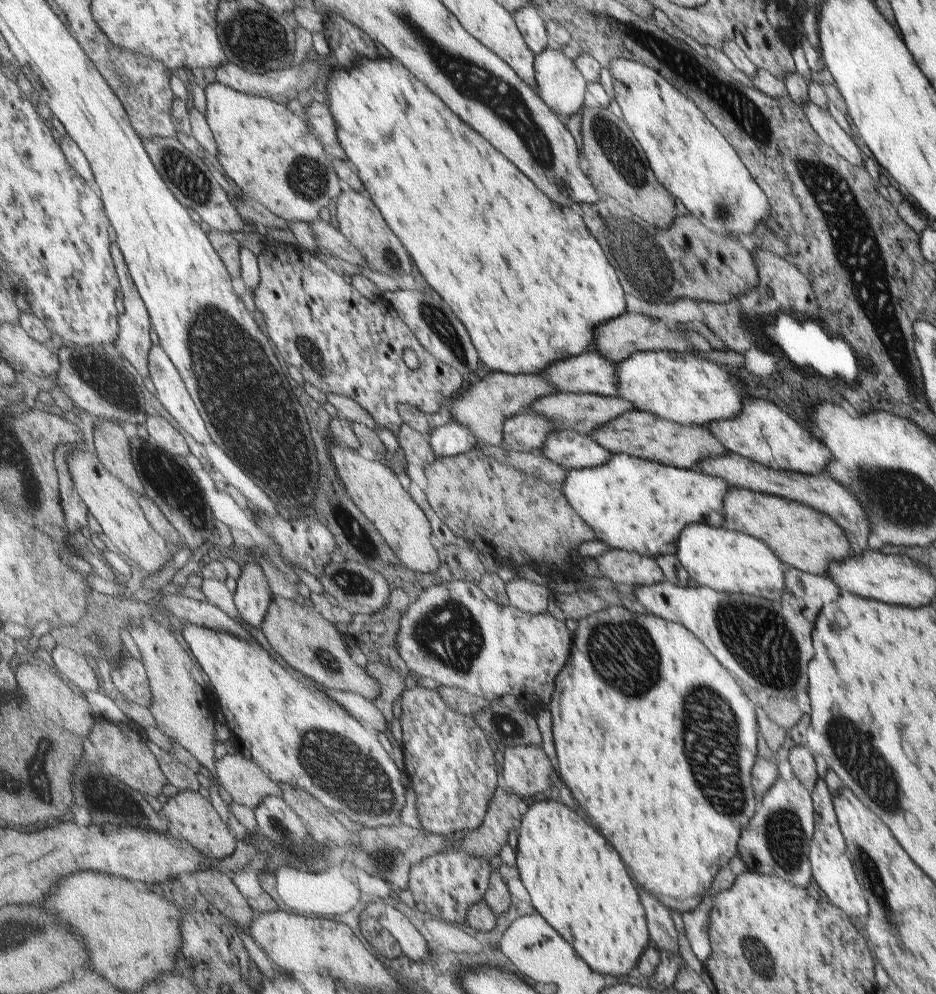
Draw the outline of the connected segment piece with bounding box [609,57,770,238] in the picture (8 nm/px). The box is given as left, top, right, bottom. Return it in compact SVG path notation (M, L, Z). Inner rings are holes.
M617 57L612 60L610 69L615 99L622 108L625 122L632 129L633 136L640 144L641 150L649 160L649 168L657 172L657 180L685 206L692 217L695 217L705 228L718 235L735 238L735 234L749 234L768 215L770 210L763 192L753 182L737 154L725 138L709 124L709 120L697 110L693 102L681 96L675 86L669 86L656 70L644 65L641 61Z

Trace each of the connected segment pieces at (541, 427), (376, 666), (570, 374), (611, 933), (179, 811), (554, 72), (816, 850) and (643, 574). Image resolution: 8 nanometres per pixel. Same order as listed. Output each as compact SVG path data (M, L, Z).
M532 408L522 415L507 419L504 424L504 440L515 451L543 450L548 436L555 430L551 421L536 415Z
M368 662L365 669L366 674L380 684L380 696L373 702L381 708L388 722L393 722L393 716L395 716L391 713L393 704L395 704L395 700L401 699L402 694L406 691L404 677L383 663Z
M591 350L553 363L541 373L558 392L591 393L602 397L618 396L617 364Z
M555 799L527 803L519 822L518 833L519 837L516 852L517 867L519 877L531 896L532 906L536 908L537 912L541 913L541 916L547 918L547 922L549 922L553 928L557 928L557 932L575 947L575 950L577 950L583 957L583 960L585 960L593 970L604 975L615 975L617 977L631 974L629 970L635 966L639 954L643 954L645 946L647 946L647 942L649 942L649 937L646 920L643 918L641 902L639 902L639 898L637 898L635 886L631 884L629 872L627 872L627 868L625 868L623 858L619 856L619 852L609 844L609 840L605 840L605 836L603 836L583 814L579 814L577 810L573 810L573 808L569 808L567 804L561 804L561 802L555 801Z
M179 790L177 794L167 798L163 812L172 826L180 832L180 836L189 841L198 851L209 859L223 860L237 850L238 840L235 840L229 825L221 818L221 813L203 798L198 791Z
M551 44L550 48L536 56L535 75L537 77L537 92L549 108L553 109L560 117L581 114L586 106L589 96L588 83L584 74L579 70L575 60L567 58L559 47Z
M820 777L813 787L813 824L816 825L816 832L813 835L813 852L809 852L809 860L812 864L814 880L817 886L825 893L825 896L832 900L832 903L840 908L847 916L863 920L868 914L868 906L862 893L862 888L856 881L853 874L851 862L845 856L845 844L835 822L833 806L831 806L831 796L824 779Z
M609 549L595 558L603 576L619 586L652 585L664 580L661 569L651 557L619 549Z

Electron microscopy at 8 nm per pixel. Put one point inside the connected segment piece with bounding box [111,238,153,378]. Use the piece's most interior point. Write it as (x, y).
(134, 342)

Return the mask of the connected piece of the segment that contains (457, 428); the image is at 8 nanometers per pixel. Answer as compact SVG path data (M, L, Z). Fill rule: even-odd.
M453 418L448 424L435 428L429 437L436 458L456 457L472 451L478 442L468 427Z

